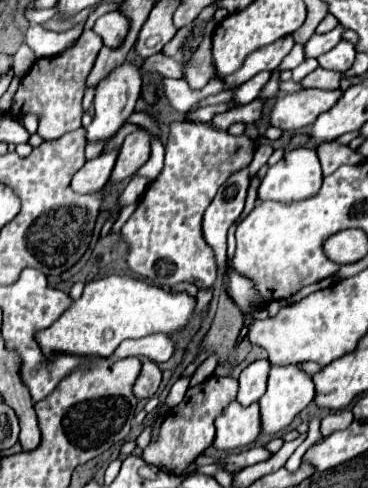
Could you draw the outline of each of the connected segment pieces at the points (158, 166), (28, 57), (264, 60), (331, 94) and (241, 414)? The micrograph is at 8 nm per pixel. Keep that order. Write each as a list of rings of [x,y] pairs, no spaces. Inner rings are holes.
[[[152,137],[152,155],[146,161],[146,165],[137,171],[136,175],[144,175],[150,181],[154,181],[160,175],[162,167],[164,167],[164,145],[156,137]]]
[[[23,44],[13,57],[13,70],[15,76],[23,78],[36,62],[34,52],[26,45]]]
[[[292,37],[278,39],[272,45],[266,45],[266,47],[260,47],[256,51],[252,51],[248,55],[248,59],[244,59],[240,71],[236,71],[232,75],[220,75],[218,71],[214,71],[214,77],[224,81],[224,91],[236,89],[236,87],[246,83],[248,79],[252,79],[260,71],[274,71],[280,65],[280,61],[290,53],[292,45],[294,45]]]
[[[302,89],[292,95],[278,97],[268,123],[286,131],[300,131],[316,121],[316,117],[328,111],[338,99],[342,91],[322,91],[322,89]]]
[[[232,401],[220,417],[214,421],[216,439],[214,447],[222,451],[232,451],[250,445],[260,435],[260,407],[252,403],[242,407],[238,401]]]

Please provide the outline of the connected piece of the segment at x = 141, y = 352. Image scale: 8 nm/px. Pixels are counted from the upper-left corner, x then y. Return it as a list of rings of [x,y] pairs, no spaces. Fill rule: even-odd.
[[[148,335],[142,339],[128,339],[124,343],[120,343],[120,347],[116,349],[116,353],[112,359],[124,359],[124,357],[148,357],[154,363],[164,363],[172,357],[174,353],[174,341],[168,335]]]

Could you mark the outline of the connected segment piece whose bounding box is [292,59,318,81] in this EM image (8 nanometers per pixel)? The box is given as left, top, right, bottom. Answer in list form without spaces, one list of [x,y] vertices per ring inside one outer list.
[[[306,59],[302,61],[294,71],[292,71],[292,77],[296,77],[296,81],[302,81],[308,73],[312,73],[314,69],[318,67],[318,61],[316,59]]]

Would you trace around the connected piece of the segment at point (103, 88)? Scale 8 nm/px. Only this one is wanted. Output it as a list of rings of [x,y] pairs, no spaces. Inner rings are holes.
[[[124,61],[120,67],[112,69],[108,73],[108,77],[104,77],[96,85],[96,95],[94,95],[93,101],[96,113],[94,113],[92,123],[86,127],[86,139],[88,141],[98,141],[98,139],[112,137],[126,123],[130,113],[134,111],[134,105],[140,97],[140,89],[142,89],[142,75],[140,75],[140,69],[134,63]]]

